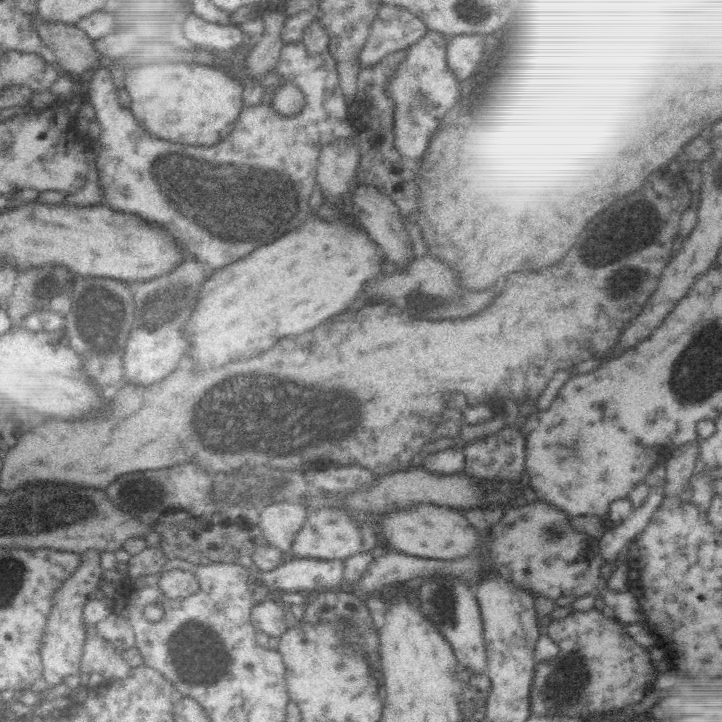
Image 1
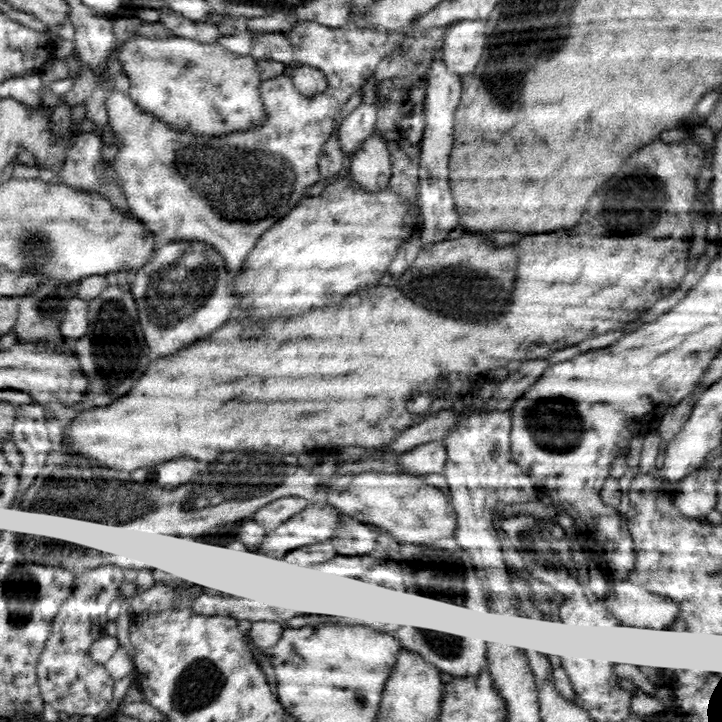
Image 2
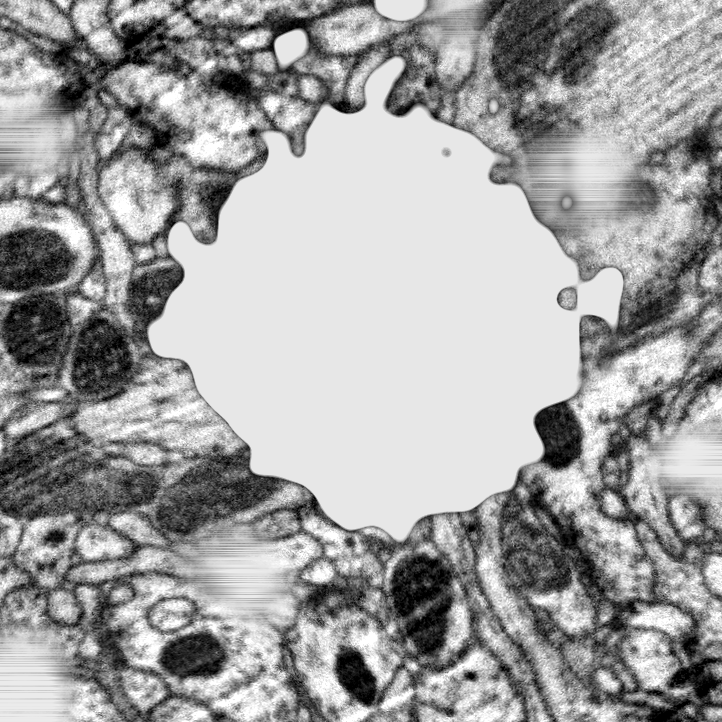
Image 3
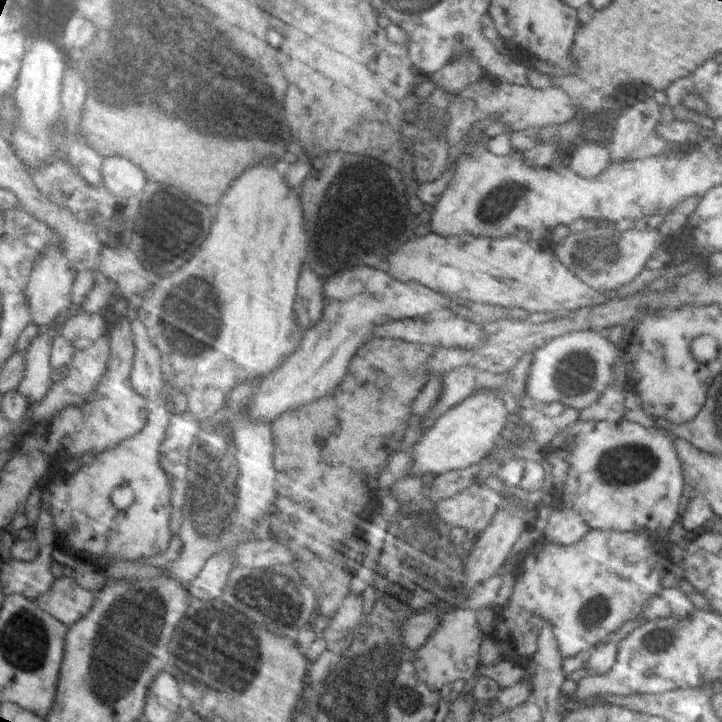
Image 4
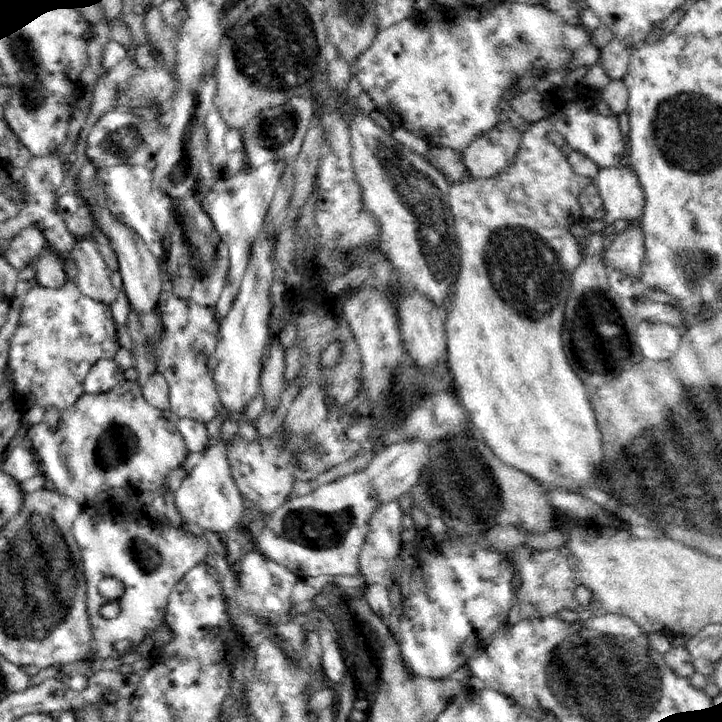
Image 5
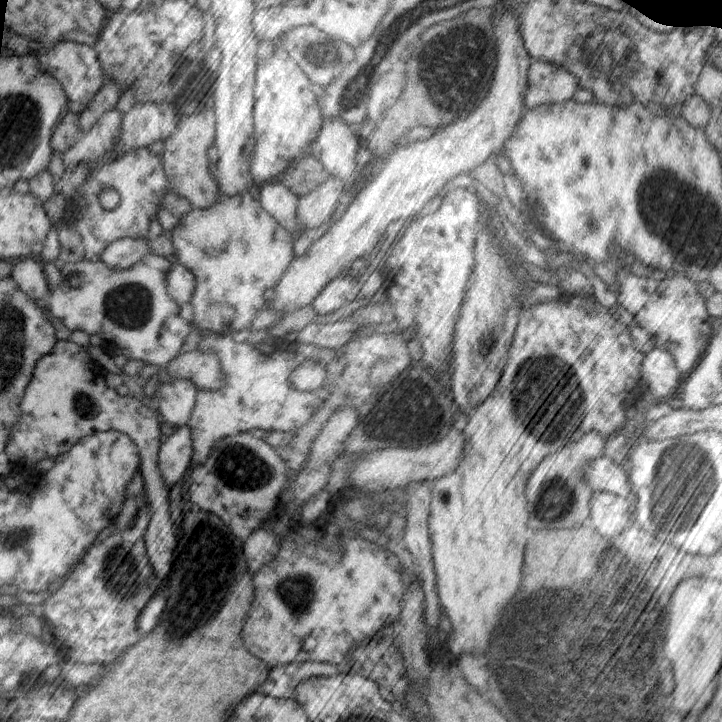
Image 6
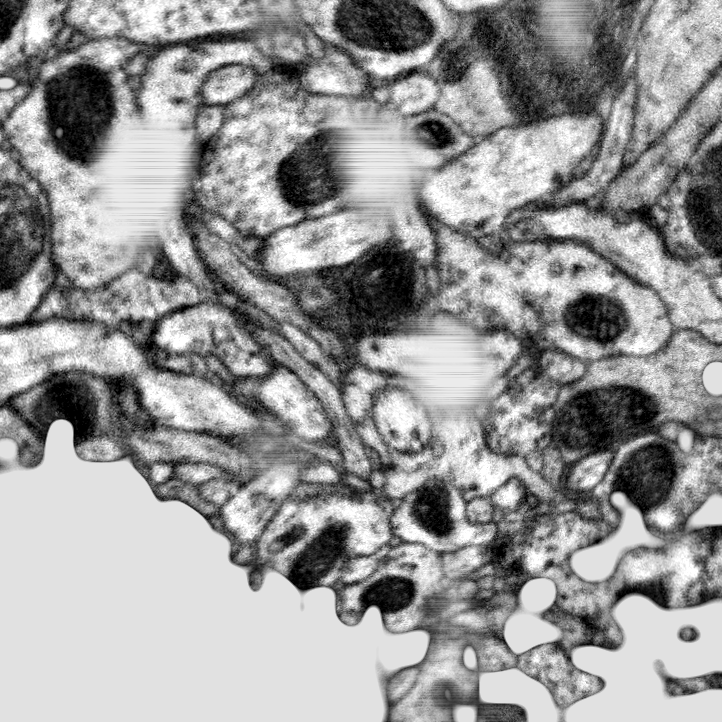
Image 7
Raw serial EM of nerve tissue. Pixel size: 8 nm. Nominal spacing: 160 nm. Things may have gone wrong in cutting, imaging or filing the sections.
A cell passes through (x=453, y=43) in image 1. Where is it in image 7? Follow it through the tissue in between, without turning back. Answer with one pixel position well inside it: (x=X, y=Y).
(x=414, y=94)

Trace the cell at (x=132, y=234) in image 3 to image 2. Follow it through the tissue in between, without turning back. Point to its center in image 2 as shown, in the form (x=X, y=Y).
(x=84, y=169)

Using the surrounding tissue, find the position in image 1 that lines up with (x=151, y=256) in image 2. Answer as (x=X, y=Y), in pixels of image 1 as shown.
(x=145, y=260)

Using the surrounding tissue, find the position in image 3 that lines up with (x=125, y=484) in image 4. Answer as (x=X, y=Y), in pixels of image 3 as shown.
(x=165, y=196)

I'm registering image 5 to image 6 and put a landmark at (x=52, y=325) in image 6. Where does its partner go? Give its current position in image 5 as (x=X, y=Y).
(x=73, y=494)

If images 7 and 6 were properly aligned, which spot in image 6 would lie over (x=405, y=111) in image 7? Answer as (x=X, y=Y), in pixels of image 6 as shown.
(x=584, y=488)

